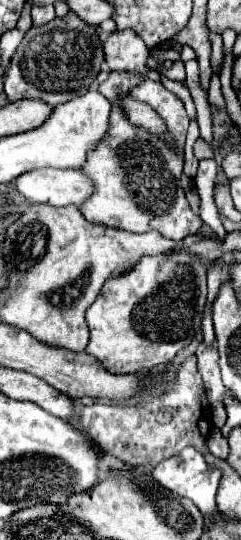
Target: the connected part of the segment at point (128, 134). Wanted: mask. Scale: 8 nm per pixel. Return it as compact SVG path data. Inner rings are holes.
M143 79L127 95L135 101L151 105L157 111L157 115L167 125L167 133L171 135L173 145L169 145L159 135L133 125L125 115L123 101L113 101L107 133L87 153L89 157L81 167L81 171L93 183L93 193L89 195L89 199L85 199L79 211L93 223L105 223L109 227L119 227L131 233L159 231L163 237L179 243L185 235L197 233L203 225L203 221L191 211L181 187L183 147L189 127L189 115L183 107L183 101L175 93L149 79Z

